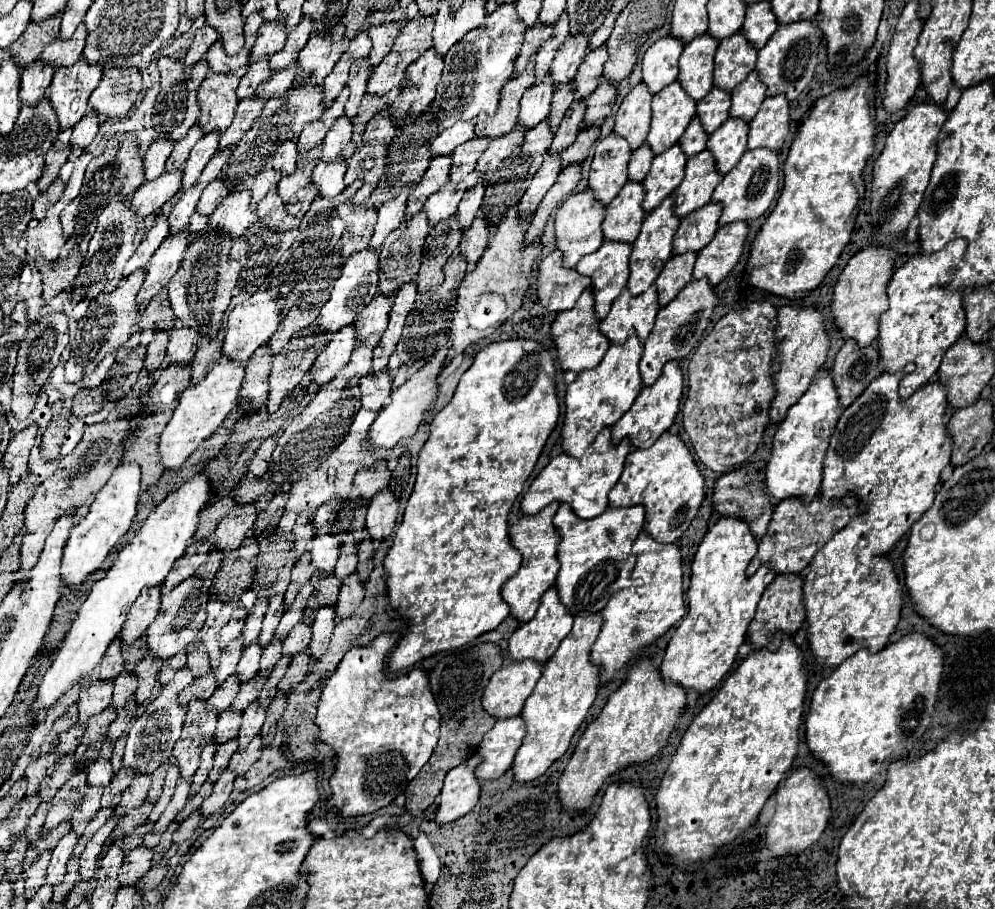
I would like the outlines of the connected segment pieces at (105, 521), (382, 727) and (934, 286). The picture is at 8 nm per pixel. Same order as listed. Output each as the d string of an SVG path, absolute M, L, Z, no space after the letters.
M136 462L132 464L120 464L110 480L104 484L104 488L96 494L90 512L84 520L80 520L66 544L64 558L62 558L62 580L70 588L80 588L80 584L106 560L112 546L128 532L132 518L136 514L136 504L142 494L140 488L140 466Z
M382 634L372 640L368 646L356 646L344 654L334 674L326 680L320 700L316 704L314 724L320 728L318 738L332 746L336 752L336 770L330 776L332 798L330 806L334 806L344 818L348 816L364 816L376 812L400 796L406 786L414 780L420 768L428 762L432 750L438 742L438 720L440 712L436 708L434 696L428 686L428 676L420 668L410 670L398 678L390 678L386 674L386 658L390 656L398 634Z
M958 238L950 244L946 244L946 248L940 252L934 252L928 256L916 254L902 268L898 268L894 272L894 276L888 284L886 294L888 294L890 304L888 304L888 310L880 316L876 346L880 352L880 360L882 360L882 372L898 374L898 372L902 372L902 368L908 362L916 364L914 372L902 374L902 380L900 380L900 396L902 398L910 398L910 394L914 394L920 386L928 384L934 378L944 352L962 336L962 326L966 326L966 318L962 318L962 292L950 290L948 284L954 278L956 264L964 258L964 252L966 252L966 240Z

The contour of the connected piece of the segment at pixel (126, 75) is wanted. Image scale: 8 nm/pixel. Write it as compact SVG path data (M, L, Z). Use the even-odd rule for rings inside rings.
M110 68L90 96L90 110L102 118L124 118L136 102L142 76L134 68Z

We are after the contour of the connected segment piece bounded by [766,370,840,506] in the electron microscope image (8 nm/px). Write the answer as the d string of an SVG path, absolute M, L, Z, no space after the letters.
M822 370L806 390L804 398L788 410L786 420L778 426L774 436L774 450L766 464L766 494L770 496L772 506L786 498L800 498L806 502L814 500L822 482L824 454L838 418L840 410L834 382L830 374Z

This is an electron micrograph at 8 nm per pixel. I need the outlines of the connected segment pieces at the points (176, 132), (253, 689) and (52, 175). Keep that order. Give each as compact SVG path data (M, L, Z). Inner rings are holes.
M160 56L158 58L158 68L160 68L160 74L162 74L162 90L160 90L160 96L156 100L156 106L154 106L154 132L156 132L156 138L170 138L174 142L178 142L180 138L186 136L186 132L198 122L198 114L200 114L200 106L198 106L198 100L196 100L196 92L198 92L198 86L202 84L202 80L208 76L208 62L206 60L200 60L192 66L192 72L190 72L190 78L186 78L186 66L174 58L168 58L168 56Z
M254 676L252 680L244 682L244 684L240 686L240 692L238 692L238 696L234 698L232 706L234 706L236 710L244 710L250 702L254 702L254 700L258 698L258 694L260 694L264 682L266 682L264 676Z
M56 142L48 154L46 154L46 170L42 174L42 178L38 180L38 186L40 186L40 192L44 192L56 178L58 178L58 172L60 168L68 162L68 156L72 152L72 146L70 144L62 144L62 142Z

